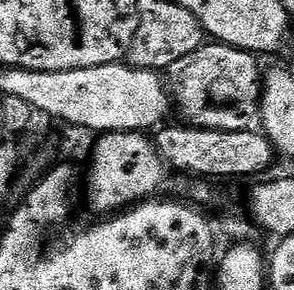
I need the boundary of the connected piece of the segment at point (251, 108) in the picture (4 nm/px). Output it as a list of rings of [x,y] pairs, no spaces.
[[[217,41],[203,42],[188,57],[180,57],[176,65],[168,68],[168,86],[172,92],[172,103],[183,124],[200,129],[217,131],[249,131],[255,126],[262,109],[262,77],[264,67],[258,64],[259,56],[252,51],[229,47]]]

